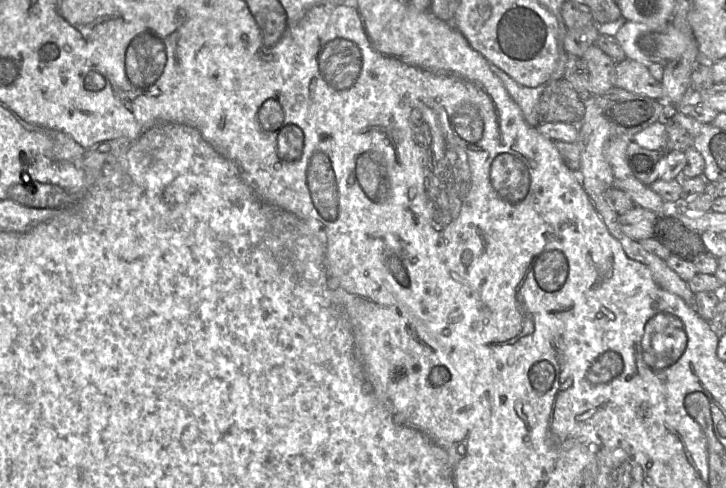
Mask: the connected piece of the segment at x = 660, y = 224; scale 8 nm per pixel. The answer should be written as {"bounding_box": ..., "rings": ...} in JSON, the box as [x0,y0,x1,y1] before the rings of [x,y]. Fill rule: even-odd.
{"bounding_box":[652,212,707,262],"rings":[[[667,212],[657,215],[652,238],[666,247],[671,252],[671,255],[685,261],[692,262],[707,252],[702,240],[702,233],[687,228],[677,217],[670,217]]]}

